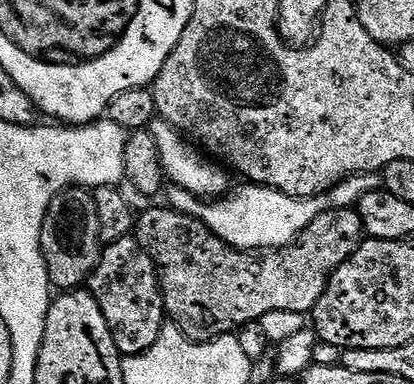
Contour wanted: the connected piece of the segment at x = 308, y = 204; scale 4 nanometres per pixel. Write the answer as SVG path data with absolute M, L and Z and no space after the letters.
M359 172L357 176L349 176L328 192L323 192L321 196L311 196L308 200L300 198L292 198L283 192L277 192L275 188L263 188L256 184L247 183L246 188L235 187L229 194L215 199L213 202L207 202L205 199L194 196L188 190L177 186L171 187L169 207L180 210L189 216L195 216L196 219L202 220L209 228L211 228L218 237L224 242L228 242L233 248L243 250L273 250L275 248L283 248L294 243L298 239L300 233L312 223L316 217L322 212L327 212L333 208L354 208L360 202L360 198L364 198L364 194L372 194L379 191L383 187L382 178L376 172Z

